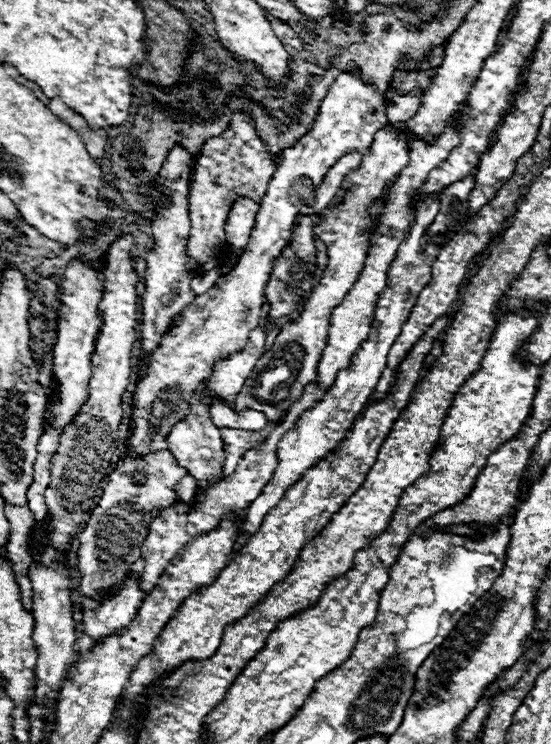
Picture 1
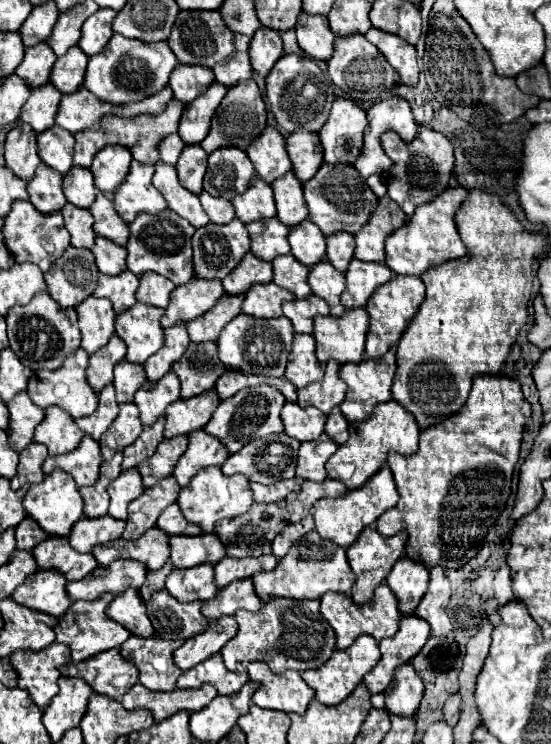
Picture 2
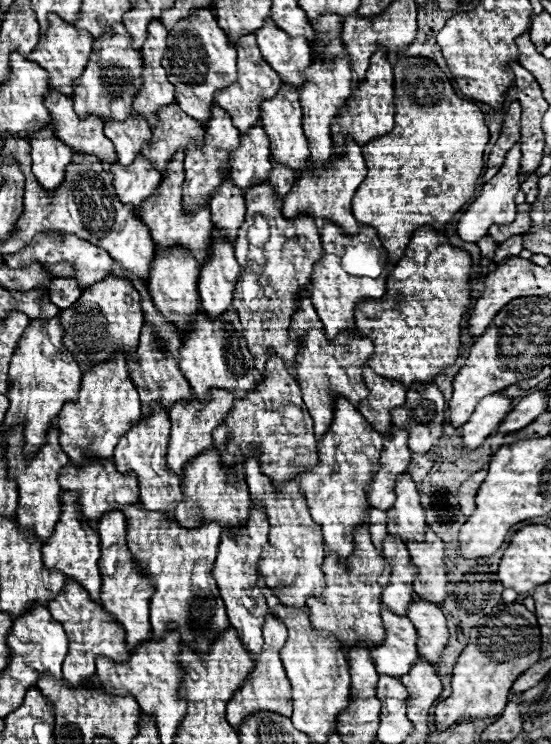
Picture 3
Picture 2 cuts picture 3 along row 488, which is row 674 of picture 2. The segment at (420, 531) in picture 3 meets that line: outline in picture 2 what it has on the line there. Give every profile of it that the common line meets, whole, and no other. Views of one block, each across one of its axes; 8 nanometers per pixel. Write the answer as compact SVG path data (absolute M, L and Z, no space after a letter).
M408 662L396 668L396 678L384 690L384 694L386 694L386 708L390 714L414 716L424 694L424 684L416 674L414 666Z

